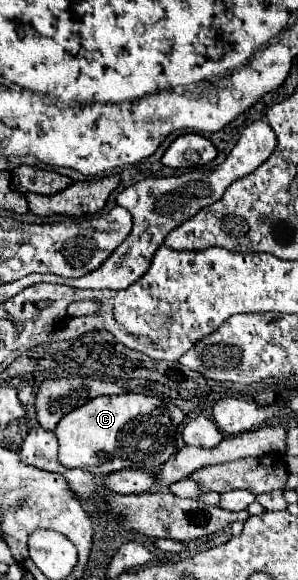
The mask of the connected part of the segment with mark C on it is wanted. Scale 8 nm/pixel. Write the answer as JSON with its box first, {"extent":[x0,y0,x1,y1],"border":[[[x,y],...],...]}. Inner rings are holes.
{"extent":[54,394,184,478],"border":[[[120,394],[120,396],[98,396],[78,410],[72,410],[58,422],[54,434],[60,442],[58,448],[58,462],[66,468],[82,468],[88,470],[100,478],[106,474],[124,470],[124,468],[140,468],[150,470],[158,464],[164,464],[174,454],[174,438],[176,428],[184,420],[184,414],[170,402],[164,402],[160,398],[144,396],[144,394]]]}

